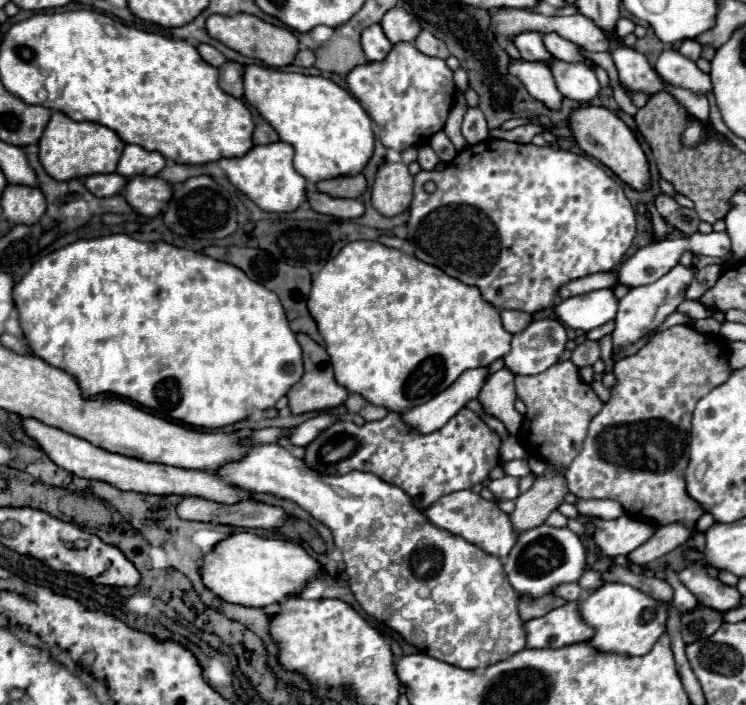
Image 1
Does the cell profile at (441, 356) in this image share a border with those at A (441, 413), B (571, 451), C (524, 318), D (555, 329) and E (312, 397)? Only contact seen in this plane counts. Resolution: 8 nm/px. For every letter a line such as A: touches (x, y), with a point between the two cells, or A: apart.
A: touches (444, 389)
B: apart
C: touches (503, 324)
D: touches (510, 347)
E: touches (333, 372)

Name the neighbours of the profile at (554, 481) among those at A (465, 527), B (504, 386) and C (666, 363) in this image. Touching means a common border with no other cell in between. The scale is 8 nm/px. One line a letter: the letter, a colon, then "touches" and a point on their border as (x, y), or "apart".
A: touches (512, 525)
B: apart
C: touches (565, 481)

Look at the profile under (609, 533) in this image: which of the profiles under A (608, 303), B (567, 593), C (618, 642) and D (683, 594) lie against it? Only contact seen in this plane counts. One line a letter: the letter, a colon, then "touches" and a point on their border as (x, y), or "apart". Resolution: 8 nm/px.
A: apart
B: apart
C: apart
D: apart

